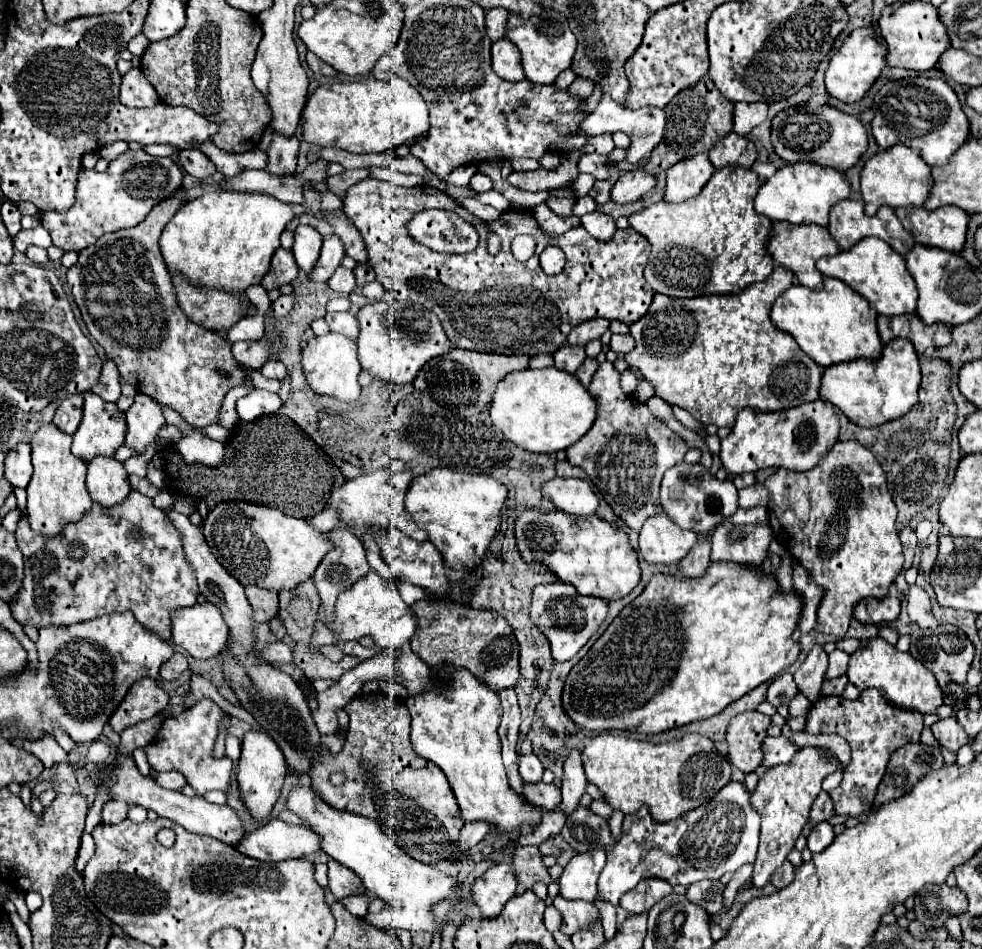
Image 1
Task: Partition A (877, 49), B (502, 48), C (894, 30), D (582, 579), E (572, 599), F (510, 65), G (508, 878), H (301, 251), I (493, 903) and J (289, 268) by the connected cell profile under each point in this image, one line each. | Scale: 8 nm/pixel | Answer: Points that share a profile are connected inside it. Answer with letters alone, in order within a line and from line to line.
A
B F
C
D
E
G I
H
J

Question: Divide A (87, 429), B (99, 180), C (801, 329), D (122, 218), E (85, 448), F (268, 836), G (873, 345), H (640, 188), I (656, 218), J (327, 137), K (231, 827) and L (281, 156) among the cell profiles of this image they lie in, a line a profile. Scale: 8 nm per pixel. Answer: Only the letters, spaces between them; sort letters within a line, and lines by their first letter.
A E
B D
C G
F
H
I
J
K
L

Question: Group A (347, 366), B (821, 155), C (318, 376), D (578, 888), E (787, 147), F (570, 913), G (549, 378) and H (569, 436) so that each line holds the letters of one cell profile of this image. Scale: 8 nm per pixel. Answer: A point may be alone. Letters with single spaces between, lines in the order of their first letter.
A C
B E
D
F
G H

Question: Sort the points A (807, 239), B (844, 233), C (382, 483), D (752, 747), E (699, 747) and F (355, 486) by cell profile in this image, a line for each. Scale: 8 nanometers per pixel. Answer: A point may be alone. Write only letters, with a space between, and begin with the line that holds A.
A
B
C F
D
E

